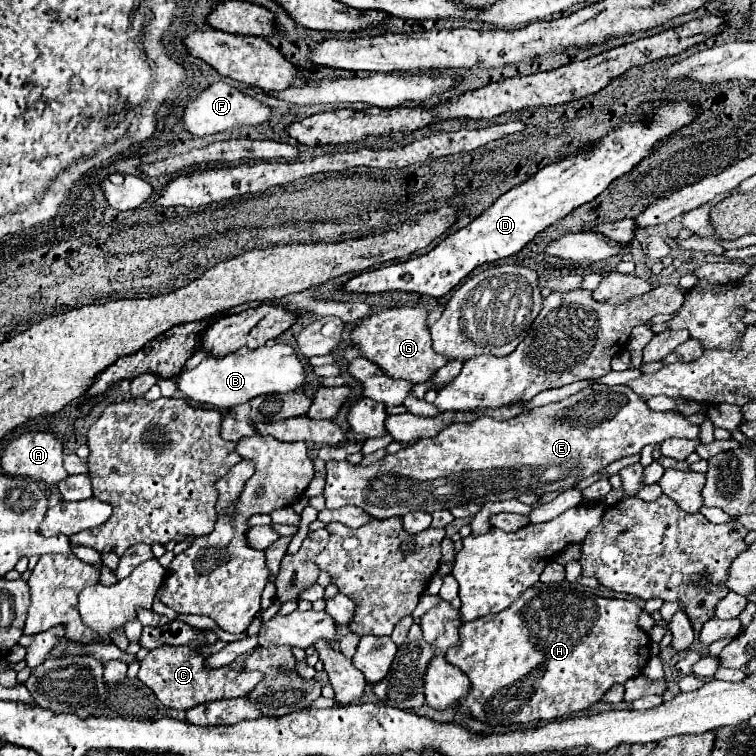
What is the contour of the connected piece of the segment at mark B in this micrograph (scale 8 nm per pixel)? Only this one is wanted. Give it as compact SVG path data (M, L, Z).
M270 344L256 350L238 350L228 354L222 360L214 356L204 358L196 368L184 370L178 376L178 388L186 394L186 398L214 406L214 408L234 408L238 404L250 402L260 394L274 392L294 392L306 386L306 366L296 356L290 344Z

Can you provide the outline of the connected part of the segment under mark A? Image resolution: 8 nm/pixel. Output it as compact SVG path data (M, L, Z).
M28 432L16 438L2 454L2 468L10 476L26 474L32 480L44 482L50 490L58 490L58 484L68 478L68 472L64 470L62 462L62 444L56 440L52 432Z

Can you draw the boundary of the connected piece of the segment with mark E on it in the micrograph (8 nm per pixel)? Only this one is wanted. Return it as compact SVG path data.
M594 384L594 388L586 388L566 400L534 408L532 412L524 412L506 422L480 418L472 424L454 424L442 430L436 438L426 438L416 442L414 446L398 450L396 454L386 454L382 460L370 466L354 466L348 464L346 460L328 462L326 464L328 480L324 488L324 498L326 508L342 508L352 504L366 510L374 518L384 520L392 516L404 516L408 512L432 514L436 510L450 510L458 504L470 504L470 502L486 504L496 500L510 500L530 490L532 494L540 496L560 488L570 488L576 482L588 478L596 470L602 470L620 458L640 454L642 448L648 444L662 444L664 440L670 438L697 439L698 434L700 426L692 424L684 414L650 410L646 402L638 398L638 394L628 386Z

